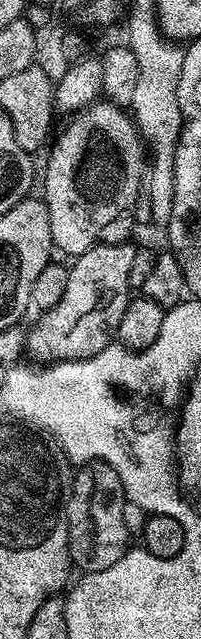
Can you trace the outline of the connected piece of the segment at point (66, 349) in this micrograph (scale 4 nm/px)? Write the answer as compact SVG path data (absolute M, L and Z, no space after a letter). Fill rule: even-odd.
M130 241L102 242L74 259L75 267L72 265L67 271L69 284L65 284L65 296L53 308L42 311L35 327L26 331L25 350L35 357L32 359L43 364L76 362L112 345L133 290L131 261L136 247L131 245Z

